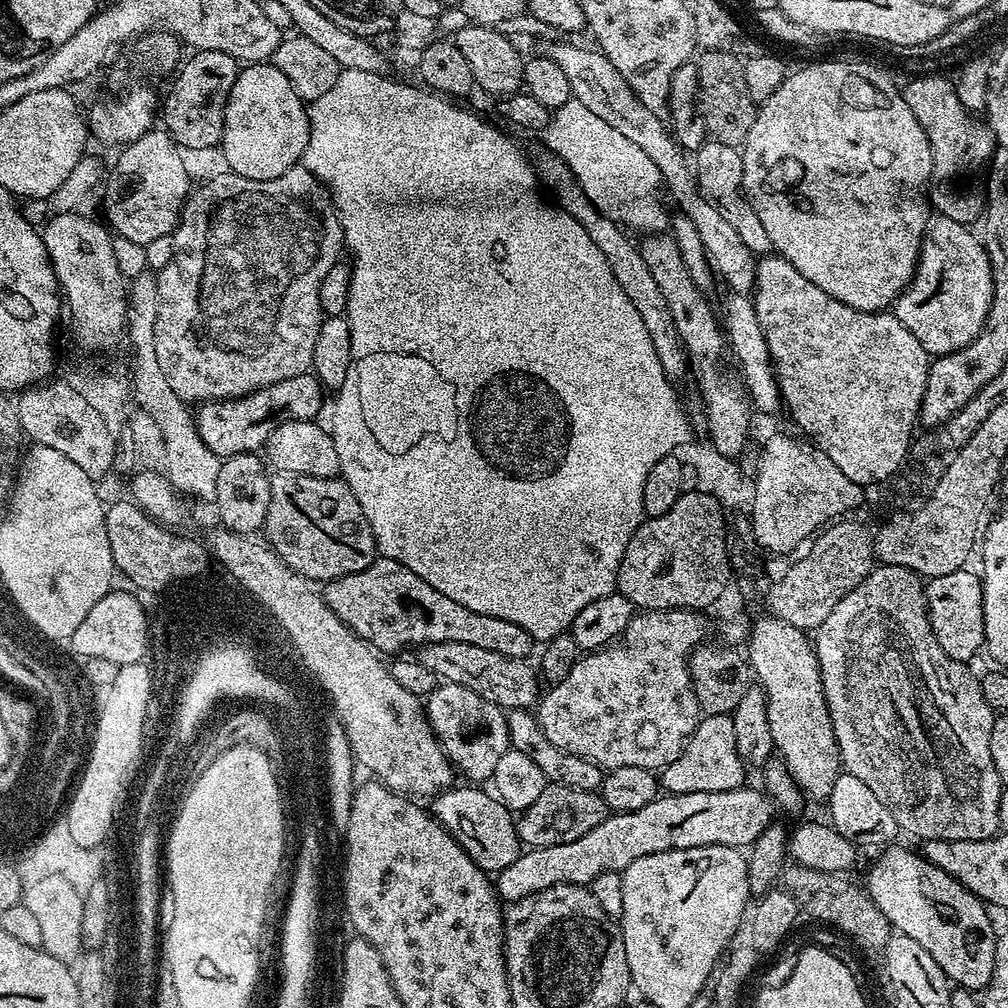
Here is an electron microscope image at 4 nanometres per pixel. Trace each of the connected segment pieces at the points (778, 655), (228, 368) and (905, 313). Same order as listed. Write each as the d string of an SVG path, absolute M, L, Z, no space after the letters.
M763 614L751 621L750 631L746 641L746 660L750 665L751 675L755 683L764 692L766 698L766 714L770 722L773 749L779 759L790 770L796 780L796 785L809 801L827 801L830 790L842 771L842 761L838 742L834 738L834 725L830 722L830 710L826 702L826 694L822 686L822 674L818 666L816 649L813 641L806 637L805 629L790 626L790 622L782 622L771 614Z
M297 166L286 170L286 174L278 174L278 178L269 180L251 180L235 176L230 171L221 171L221 176L208 180L200 189L193 191L184 202L180 212L180 220L170 239L172 257L164 268L159 269L157 282L157 318L154 320L154 347L158 363L170 382L175 394L185 402L203 402L205 400L237 400L240 396L249 396L262 386L270 386L274 382L282 382L282 378L294 378L298 374L312 368L314 358L314 342L318 342L318 330L322 313L318 302L318 290L322 290L322 278L326 278L330 266L341 259L344 231L336 213L332 197L325 185L317 180L308 168Z
M939 214L929 215L928 225L924 231L924 240L920 243L920 257L916 260L916 272L909 281L908 287L900 293L894 305L894 315L898 318L898 322L902 322L902 326L906 326L906 330L910 330L910 334L914 334L914 338L918 338L918 342L922 342L922 350L926 350L929 357L935 358L945 356L951 352L957 352L966 347L974 340L981 329L984 328L984 322L990 312L992 305L992 296L994 294L994 282L992 281L992 267L990 266L990 258L988 252L984 248L984 241L979 235L972 233L973 229L962 222L954 222L954 218L946 218Z

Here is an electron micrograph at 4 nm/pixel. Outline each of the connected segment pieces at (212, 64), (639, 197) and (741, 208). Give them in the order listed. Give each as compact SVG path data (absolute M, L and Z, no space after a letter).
M196 50L191 55L185 64L183 61L179 65L176 81L168 97L165 100L163 97L162 128L181 149L187 150L192 144L205 144L212 150L224 138L224 111L232 84L236 81L238 62L230 58L230 54L222 54L222 50Z
M579 98L567 100L553 111L549 121L547 149L562 158L575 174L583 192L604 216L627 229L654 233L668 224L658 196L663 189L660 171L642 148L625 138L598 114L593 114Z
M711 138L705 140L702 147L694 153L696 181L706 202L710 202L710 206L714 206L714 210L718 210L718 214L722 214L722 218L726 218L726 222L734 226L743 244L754 254L768 254L773 251L770 237L766 235L766 229L762 227L758 214L754 214L748 197L744 195L740 153L741 149L735 144L723 144Z

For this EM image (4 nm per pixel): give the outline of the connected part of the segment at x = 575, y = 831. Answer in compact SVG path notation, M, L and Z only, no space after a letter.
M548 784L542 794L538 794L538 799L519 813L516 832L520 835L521 845L528 848L558 846L562 842L574 842L574 838L582 838L582 834L590 834L590 830L609 814L610 809L604 805L599 791L587 792L561 784Z

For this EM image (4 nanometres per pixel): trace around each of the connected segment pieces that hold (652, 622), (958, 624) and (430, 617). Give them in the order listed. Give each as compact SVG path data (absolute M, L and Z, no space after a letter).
M658 608L655 610L644 610L639 614L633 615L632 620L628 623L628 629L624 631L623 637L619 642L611 646L605 646L599 650L589 651L581 655L571 670L562 677L561 680L555 681L541 695L538 703L534 708L536 721L540 723L542 734L550 738L554 746L566 750L570 754L578 754L590 762L599 764L605 770L613 768L651 768L653 770L663 770L667 764L674 762L678 754L682 754L685 742L690 738L690 734L695 730L697 722L702 718L702 713L698 702L696 701L696 690L692 686L692 675L688 672L688 655L693 648L697 647L705 639L704 620L699 611L690 608Z
M967 567L954 570L954 574L942 574L931 577L924 589L924 598L928 610L929 622L938 643L950 658L958 659L961 662L971 661L971 656L976 651L985 647L984 643L984 586L979 575L968 572Z
M380 556L370 566L366 566L366 570L358 570L358 574L346 574L337 580L327 581L322 588L322 599L325 604L330 606L330 610L334 610L334 614L340 619L348 629L356 633L362 640L368 641L369 645L377 653L396 652L392 654L400 654L407 644L411 646L419 646L429 644L430 642L470 642L470 646L482 646L482 650L494 650L494 654L506 654L510 658L525 659L529 654L528 651L534 647L532 636L526 630L522 630L522 626L514 626L514 622L506 622L506 618L494 618L490 614L478 614L474 610L466 610L466 606L458 606L458 602L454 602L450 598L446 598L446 594L438 594L438 590L434 590L434 586L430 586L430 582L422 582L422 578L418 578L418 574L414 574L414 570L406 570L406 566L402 566L402 562L394 562L390 558Z

